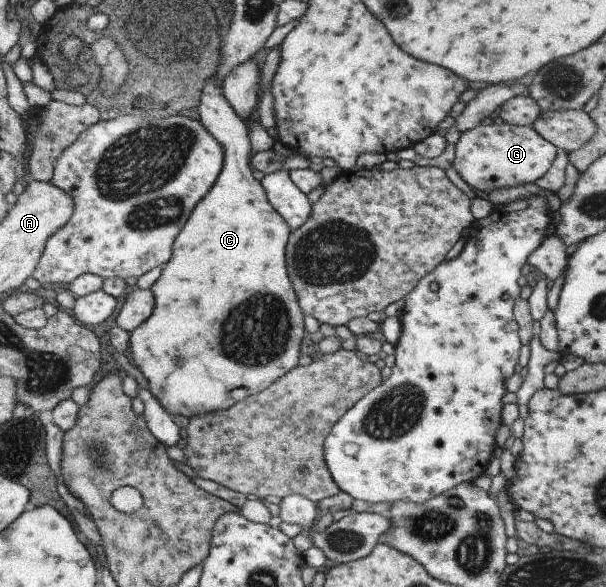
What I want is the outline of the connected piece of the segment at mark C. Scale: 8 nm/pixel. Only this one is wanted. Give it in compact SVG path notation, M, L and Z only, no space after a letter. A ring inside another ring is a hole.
M214 71L210 83L206 83L206 89L204 89L204 95L202 95L202 105L197 111L202 123L206 125L206 129L222 143L226 153L225 167L221 171L221 177L218 178L217 185L198 203L192 217L186 222L186 231L182 231L182 235L178 235L178 243L174 245L174 259L170 261L170 267L164 269L162 277L154 285L153 291L156 299L158 299L158 307L154 309L154 315L149 317L148 321L142 323L136 330L131 331L130 342L133 362L145 376L149 390L158 399L160 405L163 405L164 409L167 409L173 415L182 415L182 417L190 419L196 417L196 415L206 415L206 413L231 408L236 403L248 399L250 395L266 391L278 379L288 375L290 371L299 366L300 356L302 356L300 349L302 349L302 341L304 341L304 335L306 335L307 331L305 328L305 311L302 311L302 306L298 303L298 295L296 295L296 291L292 287L289 263L287 262L287 246L289 245L292 229L290 224L280 215L280 212L276 211L272 203L270 203L263 183L254 177L254 169L250 163L253 151L250 135L248 135L248 126L245 121L242 121L242 117L236 113L236 109L230 105L230 101L226 99L224 83L218 85L216 79L218 79L218 71ZM262 299L264 301L280 301L280 303L286 303L286 305L250 305L250 303L258 303Z

